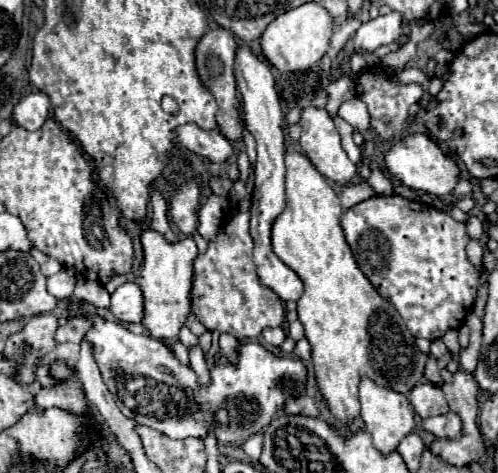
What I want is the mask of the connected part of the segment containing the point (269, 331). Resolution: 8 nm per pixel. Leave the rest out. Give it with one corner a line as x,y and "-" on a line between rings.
264,328
264,332
262,332
262,338
264,338
264,342
266,342
266,344
280,346
280,344
284,342
286,334
284,334
284,330
282,330
282,328

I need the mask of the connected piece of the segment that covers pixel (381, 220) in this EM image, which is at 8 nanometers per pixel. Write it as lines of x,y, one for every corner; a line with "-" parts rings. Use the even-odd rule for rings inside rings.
372,196
340,216
340,226
344,230
346,242
356,258
358,268
376,288
376,292
386,298
402,316
408,330
416,338
438,340
448,330
460,328
466,316
472,312
472,304
480,290
480,274
466,256
466,242
470,240
464,222
456,222
450,214
436,210
434,206
406,200
402,196

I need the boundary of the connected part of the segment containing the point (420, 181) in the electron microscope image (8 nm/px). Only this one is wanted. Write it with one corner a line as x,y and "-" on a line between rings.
420,132
406,134
396,144
392,144
384,152
384,166
386,166
386,172
390,174
390,178
402,182
404,186
408,186
412,190
424,190
432,196
450,194
458,182
458,164
450,156
446,156
438,148
438,144
428,138
428,134
420,134

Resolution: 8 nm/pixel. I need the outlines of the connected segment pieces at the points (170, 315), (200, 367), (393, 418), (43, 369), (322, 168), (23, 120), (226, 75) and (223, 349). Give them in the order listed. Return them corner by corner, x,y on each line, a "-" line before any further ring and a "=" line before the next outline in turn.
152,228
142,232
142,248
144,248
144,264
138,278
138,286
144,296
144,318
142,324
152,338
160,342
178,342
180,328
186,324
190,314
188,292
192,288
192,264
198,256
196,242
190,236
178,234
178,242
170,244
=
196,346
196,348
190,348
190,366
192,370
198,374
198,380
200,384
208,384
208,364
204,360
204,354
202,354
202,348
=
362,378
360,382
360,404
362,404
362,420
364,420
364,428
366,432
372,436
374,446
386,456
390,452
396,452
400,440
408,434
414,432
416,422
414,422
414,408
408,402
408,398
404,394
398,394
390,388
382,388
376,386
372,380
=
40,362
38,370
36,370
36,382
40,386
52,386
54,384
54,378
48,374
48,364
46,362
=
306,106
306,108
302,108
302,114
300,114
300,126
302,126
300,146
302,146
304,154
310,158
310,162
316,166
316,170
320,174
324,174
326,178
330,178
332,182
348,184
350,178
356,174
356,166
350,162
350,158
342,150
340,134
332,122
332,116
324,108
=
32,92
16,104
8,120
10,124
16,124
24,130
38,130
46,122
48,110
50,110
50,98
44,92
=
216,28
210,30
202,36
202,40
196,46
196,66
198,66
198,74
202,78
202,82
210,88
210,92
214,94
220,110
218,110
218,128
220,132
228,138
228,140
240,140
242,138
242,126
238,124
238,112
236,112
236,100
238,100
238,92
236,92
236,80
234,80
234,58
236,58
236,50
238,50
238,42
236,38
224,30
224,28
=
228,333
221,334
219,338
219,355
225,356
232,364
236,364
238,362
238,346
239,342
234,336

